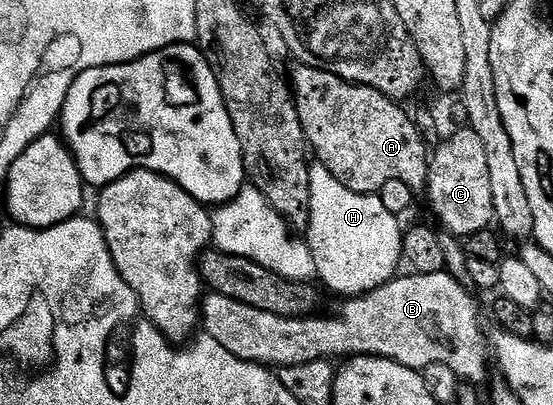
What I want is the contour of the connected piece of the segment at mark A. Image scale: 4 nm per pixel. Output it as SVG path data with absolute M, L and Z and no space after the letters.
M298 63L295 66L294 74L289 74L288 81L292 86L300 123L304 127L307 146L312 150L317 164L328 167L328 171L332 171L332 175L336 175L344 187L357 193L377 194L388 179L400 179L400 183L408 183L408 187L415 191L425 190L430 170L428 149L426 153L427 138L415 125L413 116L402 110L405 108L399 102L372 87L346 81L340 75L329 73L316 65Z

